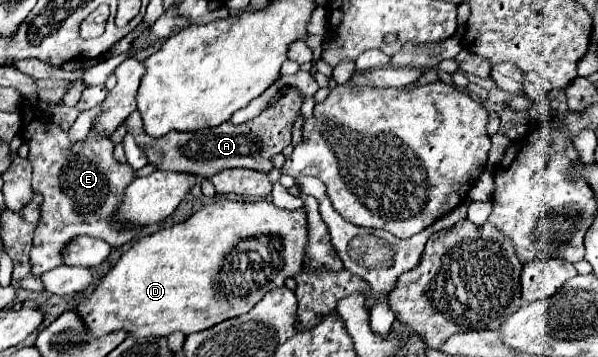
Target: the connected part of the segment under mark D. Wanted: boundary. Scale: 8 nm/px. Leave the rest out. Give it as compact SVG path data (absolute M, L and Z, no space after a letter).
M217 200L209 206L203 206L201 210L197 210L191 218L187 218L185 222L181 224L175 224L175 226L169 226L169 228L161 228L141 240L137 240L121 258L119 262L99 280L95 292L91 292L77 308L75 312L79 314L79 318L83 320L85 328L89 334L95 334L97 338L103 336L103 334L109 334L109 332L115 332L115 330L125 330L127 336L135 336L135 338L145 338L145 336L169 336L173 332L183 332L185 336L187 334L193 334L193 332L201 332L201 330L207 330L223 320L229 320L229 318L235 318L235 316L241 316L241 314L247 314L263 296L265 292L269 290L275 290L275 288L281 288L285 284L285 280L289 276L295 276L303 270L303 254L305 254L305 246L307 246L307 214L305 210L281 210L277 206L273 206L273 202L231 202L231 200Z

